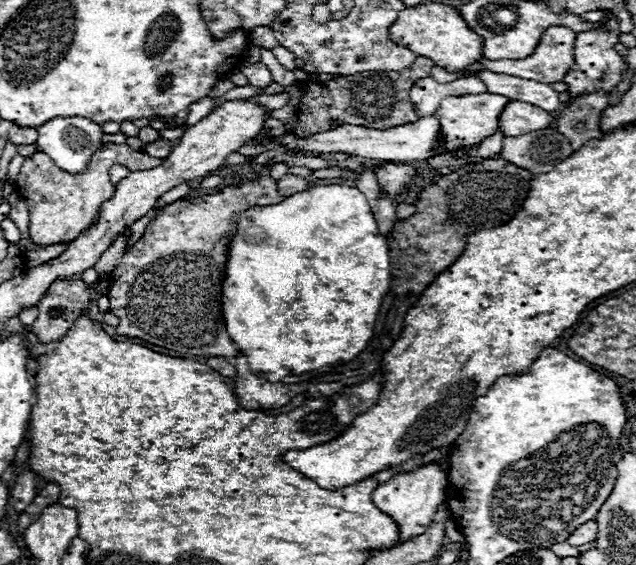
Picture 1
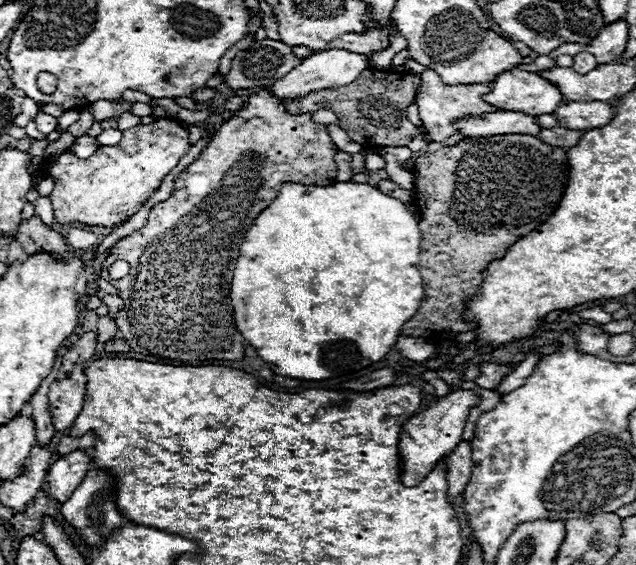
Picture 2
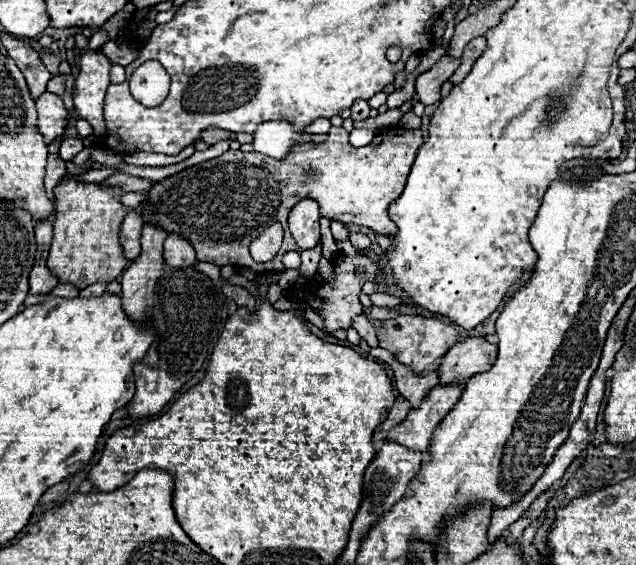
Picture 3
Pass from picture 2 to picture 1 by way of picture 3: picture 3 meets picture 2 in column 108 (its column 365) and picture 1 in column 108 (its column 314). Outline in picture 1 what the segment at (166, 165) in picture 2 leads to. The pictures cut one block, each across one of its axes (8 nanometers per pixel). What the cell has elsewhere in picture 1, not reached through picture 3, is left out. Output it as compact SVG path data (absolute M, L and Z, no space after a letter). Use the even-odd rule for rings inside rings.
M102 144L100 150L90 158L90 164L86 166L84 172L80 174L70 174L66 170L56 168L52 158L44 152L36 152L32 158L26 158L20 174L18 174L18 192L20 196L28 202L30 206L30 238L34 244L40 246L50 246L50 244L60 244L60 242L70 242L74 240L80 232L76 226L74 232L68 234L66 228L66 200L72 200L74 204L72 210L76 214L76 222L80 224L82 216L96 216L98 212L98 200L110 200L114 196L114 184L110 184L110 166L122 164L132 170L148 170L156 168L162 164L162 158L154 158L146 152L132 150L126 144Z

